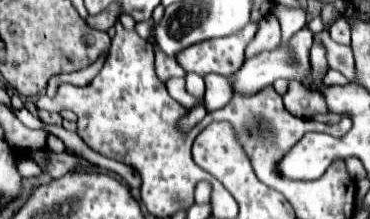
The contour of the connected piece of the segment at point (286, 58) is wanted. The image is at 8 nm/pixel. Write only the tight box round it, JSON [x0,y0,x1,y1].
[232,28,312,96]

